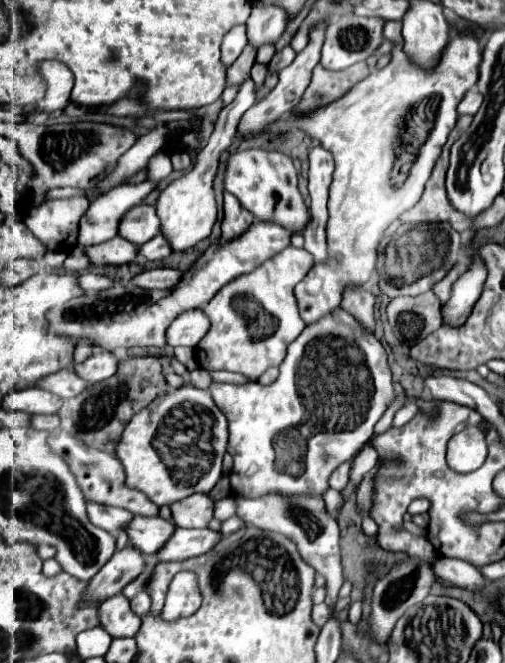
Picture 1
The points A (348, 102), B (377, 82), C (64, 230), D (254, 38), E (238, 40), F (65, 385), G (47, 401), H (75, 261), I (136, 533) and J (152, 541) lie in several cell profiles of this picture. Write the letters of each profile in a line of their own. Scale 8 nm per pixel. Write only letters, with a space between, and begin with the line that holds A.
A B
C
D
E
F
G
H
I J

